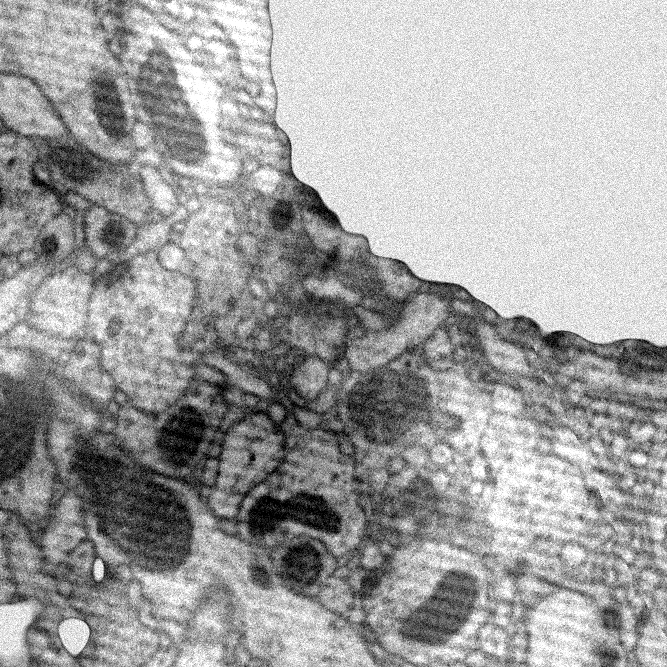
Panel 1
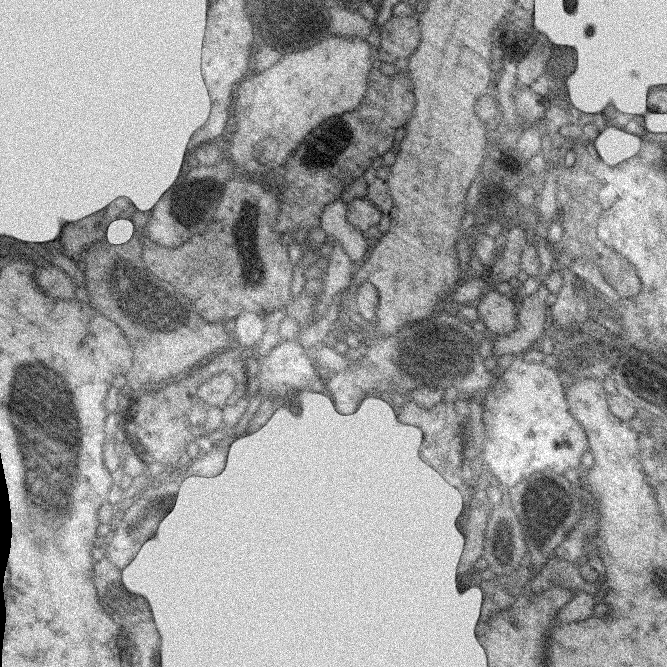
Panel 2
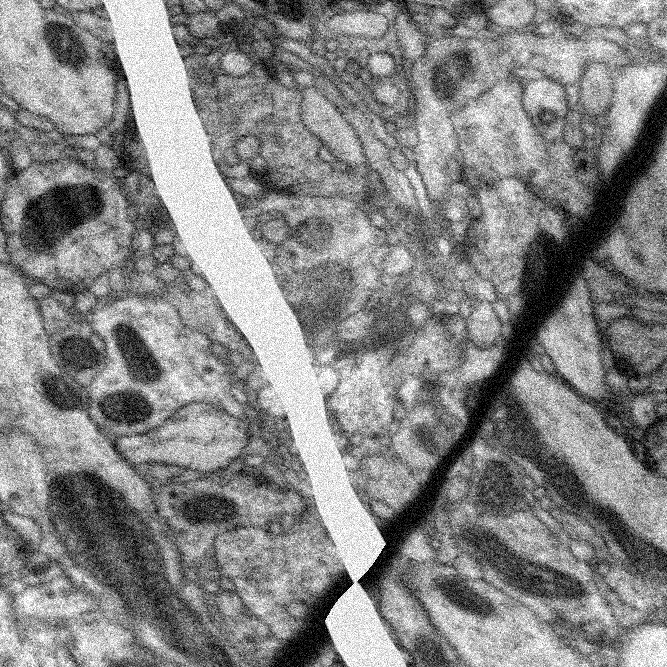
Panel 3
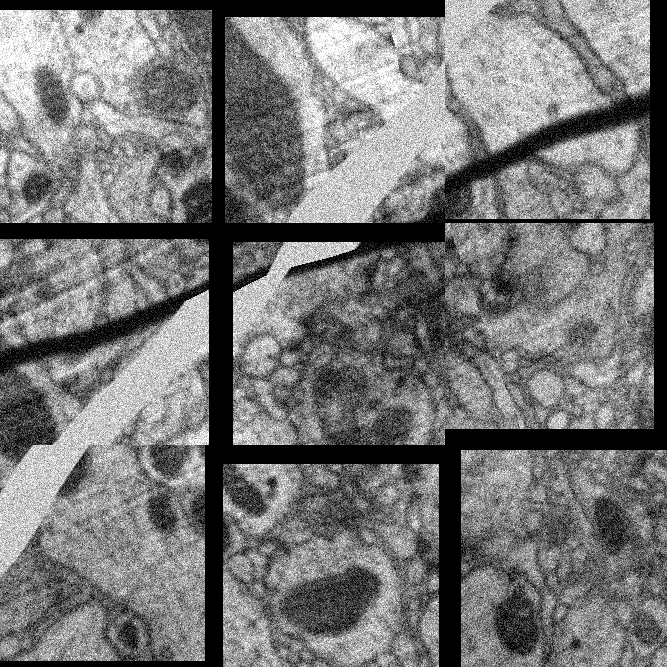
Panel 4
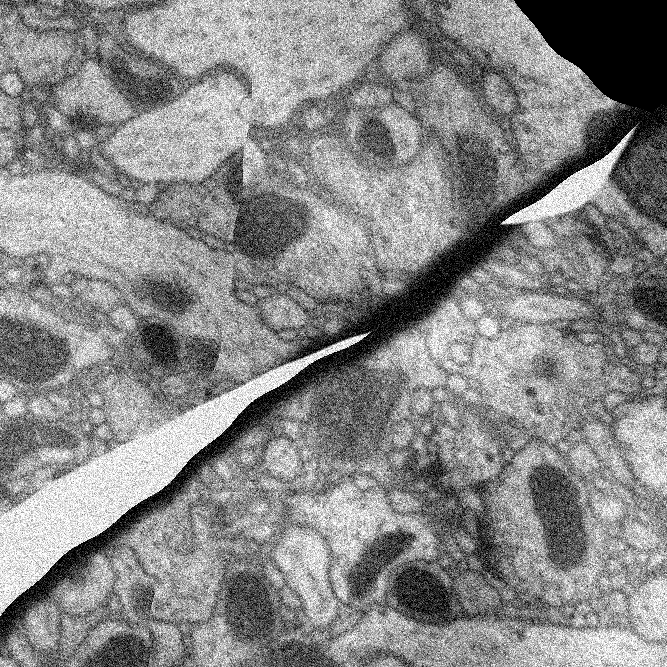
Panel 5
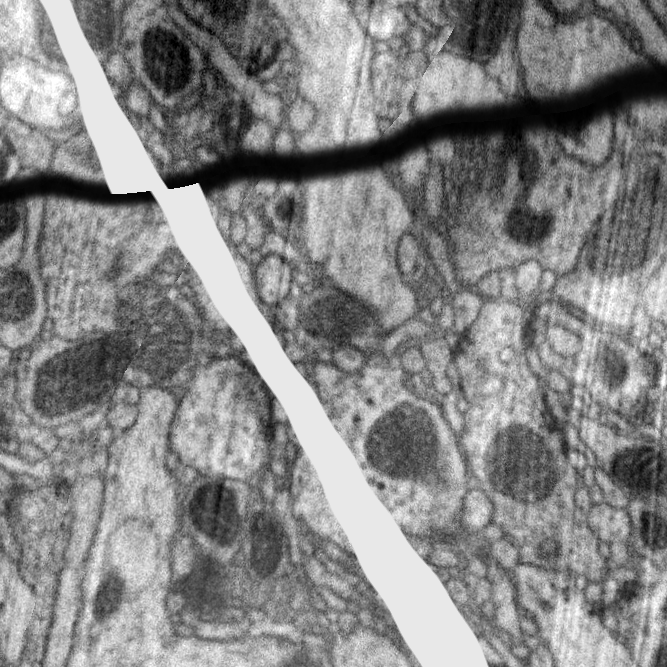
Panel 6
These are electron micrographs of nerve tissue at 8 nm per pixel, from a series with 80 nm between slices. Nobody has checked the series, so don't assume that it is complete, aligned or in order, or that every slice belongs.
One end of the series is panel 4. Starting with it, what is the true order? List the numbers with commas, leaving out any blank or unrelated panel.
4, 3, 1, 5, 2, 6

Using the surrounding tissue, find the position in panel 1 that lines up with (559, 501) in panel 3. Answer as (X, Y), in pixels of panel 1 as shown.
(242, 69)

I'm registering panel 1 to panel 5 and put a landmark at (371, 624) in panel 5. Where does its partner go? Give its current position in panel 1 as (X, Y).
(241, 551)

